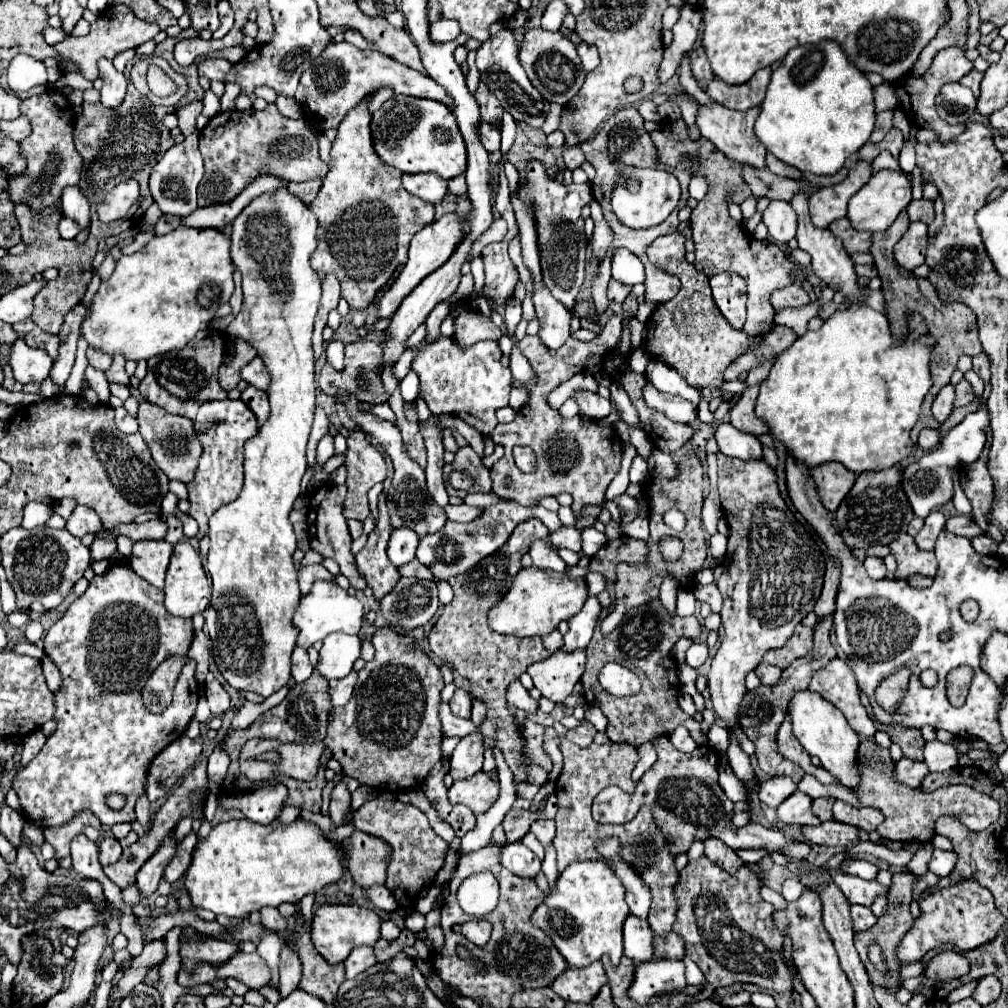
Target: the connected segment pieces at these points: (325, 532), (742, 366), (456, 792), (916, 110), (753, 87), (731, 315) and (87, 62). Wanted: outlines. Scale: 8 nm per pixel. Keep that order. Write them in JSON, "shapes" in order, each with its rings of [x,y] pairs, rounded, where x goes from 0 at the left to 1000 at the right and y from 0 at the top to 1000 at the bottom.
{"shapes":[[[[320,480],[316,482],[309,492],[307,492],[307,502],[305,502],[305,518],[307,518],[307,536],[309,536],[309,544],[313,548],[316,548],[322,554],[330,554],[336,563],[338,569],[344,571],[346,579],[354,585],[362,585],[362,575],[356,571],[356,567],[352,565],[352,556],[348,552],[348,532],[344,526],[344,516],[338,510],[340,506],[340,496],[344,490],[344,482],[338,480]]],[[[773,321],[767,323],[765,329],[757,335],[757,339],[755,339],[749,347],[737,351],[735,355],[731,355],[731,357],[719,367],[719,377],[731,377],[735,369],[745,369],[747,365],[759,361],[761,357],[771,355],[781,343],[785,343],[785,341],[789,339],[789,335],[791,335],[791,331],[789,331],[785,325],[773,323]]],[[[481,766],[471,768],[469,772],[449,776],[445,782],[445,796],[461,798],[469,802],[469,806],[483,806],[483,802],[489,800],[489,796],[495,790],[495,776],[487,774]]],[[[943,46],[941,50],[932,50],[922,65],[922,69],[916,73],[916,75],[908,75],[906,71],[894,75],[892,79],[884,81],[886,89],[888,89],[888,95],[892,99],[892,105],[894,109],[898,111],[898,115],[902,117],[904,123],[908,123],[910,127],[924,127],[930,131],[930,141],[941,141],[945,139],[949,133],[955,131],[955,125],[943,125],[939,121],[934,121],[934,117],[930,115],[928,111],[928,95],[932,93],[934,85],[939,83],[939,81],[951,81],[951,77],[955,73],[959,73],[961,69],[965,67],[965,62],[961,62],[957,56],[955,56],[955,50],[951,46]]],[[[765,65],[751,69],[743,81],[733,83],[733,85],[707,79],[699,91],[715,105],[721,105],[727,109],[743,109],[757,101],[763,77],[765,77]]],[[[717,270],[705,276],[705,288],[709,302],[715,312],[721,315],[729,327],[735,327],[739,321],[739,300],[741,300],[741,282],[733,272]]],[[[116,4],[116,6],[108,6],[104,8],[98,18],[90,24],[90,30],[86,36],[80,36],[80,38],[64,38],[63,42],[55,44],[55,52],[61,54],[64,60],[68,62],[74,62],[78,67],[80,67],[80,73],[86,77],[86,79],[96,79],[98,77],[98,69],[96,69],[96,62],[100,58],[108,58],[112,60],[116,54],[124,52],[126,48],[134,48],[138,44],[142,44],[148,40],[151,40],[159,31],[158,26],[154,23],[148,23],[146,21],[134,18],[134,14],[122,6],[122,4]]]]}

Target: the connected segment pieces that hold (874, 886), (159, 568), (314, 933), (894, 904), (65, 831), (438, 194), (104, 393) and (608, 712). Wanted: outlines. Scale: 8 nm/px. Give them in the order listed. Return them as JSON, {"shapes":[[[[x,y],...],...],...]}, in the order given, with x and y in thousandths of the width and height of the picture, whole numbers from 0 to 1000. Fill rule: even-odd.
{"shapes":[[[[830,867],[830,869],[826,869],[826,875],[838,887],[842,897],[864,899],[868,889],[872,889],[872,887],[878,889],[880,887],[880,881],[876,881],[870,873],[856,873],[856,871],[848,871],[848,869]]],[[[138,536],[132,540],[128,562],[154,583],[162,583],[172,540],[164,536]]],[[[354,897],[348,899],[318,899],[313,905],[311,911],[311,923],[309,923],[309,933],[313,937],[313,942],[326,954],[326,956],[336,956],[340,954],[350,940],[354,938],[372,938],[372,935],[378,931],[376,927],[378,911],[366,903],[358,901]]],[[[904,865],[886,867],[886,877],[884,877],[882,887],[880,887],[880,905],[870,911],[870,917],[868,917],[866,921],[862,921],[862,923],[858,923],[858,925],[854,925],[854,927],[848,927],[848,940],[850,940],[854,952],[856,952],[858,960],[860,960],[862,970],[868,974],[868,978],[870,978],[870,976],[876,978],[876,976],[882,974],[884,980],[888,980],[888,978],[892,976],[892,960],[894,960],[894,956],[890,954],[888,944],[890,944],[890,938],[894,937],[894,931],[900,927],[900,923],[902,923],[904,917],[906,917],[906,909],[904,909],[904,905],[902,905],[902,895],[906,893],[906,887],[904,887],[906,873],[908,873],[908,869],[906,869]],[[866,933],[872,935],[874,940],[876,940],[876,946],[878,946],[878,952],[880,952],[880,958],[882,958],[882,970],[874,970],[874,966],[866,960],[866,956],[864,956],[862,950],[860,950],[860,938],[862,938],[862,935],[866,935]]],[[[82,806],[80,810],[74,810],[72,815],[66,815],[66,817],[57,819],[57,821],[47,821],[47,823],[45,823],[45,833],[53,837],[57,849],[68,849],[68,837],[70,837],[70,833],[72,833],[78,825],[82,825],[82,821],[84,821],[86,817],[97,822],[100,820],[97,812],[94,812],[92,808]]],[[[400,173],[400,185],[404,190],[428,202],[438,202],[443,192],[443,181],[432,173]]],[[[86,365],[84,367],[84,375],[86,375],[86,379],[88,379],[88,383],[96,389],[96,393],[98,393],[98,399],[102,399],[102,401],[108,401],[108,379],[106,379],[106,375],[104,375],[104,371],[100,369],[100,367],[94,367],[94,365]]],[[[650,597],[650,601],[636,601],[626,605],[618,617],[608,625],[604,631],[596,631],[594,623],[590,625],[584,641],[582,641],[582,659],[580,667],[576,671],[580,694],[584,700],[592,700],[602,710],[602,730],[608,736],[628,736],[630,740],[636,740],[644,736],[650,730],[666,728],[672,718],[678,718],[683,722],[687,732],[695,740],[701,738],[701,731],[697,729],[694,717],[688,711],[682,710],[672,700],[674,690],[674,673],[672,673],[672,659],[668,657],[668,639],[676,631],[693,633],[695,631],[695,619],[689,611],[686,613],[664,613],[656,597]],[[612,657],[620,659],[622,663],[632,665],[632,671],[636,673],[636,685],[632,690],[624,692],[608,692],[604,690],[596,679],[594,679],[594,667],[598,659]]]]}

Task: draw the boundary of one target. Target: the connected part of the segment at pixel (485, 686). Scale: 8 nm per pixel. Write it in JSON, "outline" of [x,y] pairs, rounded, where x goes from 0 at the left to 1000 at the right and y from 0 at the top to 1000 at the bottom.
{"outline":[[[525,514],[517,520],[513,520],[511,528],[503,536],[501,542],[497,542],[493,548],[477,556],[469,565],[449,571],[445,575],[451,593],[447,599],[439,603],[439,609],[432,617],[426,629],[426,641],[432,651],[436,651],[441,659],[445,659],[449,665],[453,665],[459,673],[467,677],[467,687],[471,692],[477,692],[483,700],[483,712],[475,720],[475,726],[479,728],[481,740],[495,740],[501,756],[505,758],[511,774],[523,774],[521,762],[517,760],[517,738],[513,728],[513,718],[507,712],[507,706],[501,702],[501,687],[503,681],[513,675],[529,657],[541,655],[547,651],[545,645],[539,643],[539,637],[535,631],[529,633],[513,633],[513,631],[501,631],[493,629],[483,621],[483,605],[495,597],[501,587],[505,585],[511,569],[517,565],[517,552],[525,548],[525,542],[531,536],[543,534],[545,524],[533,516]]]}

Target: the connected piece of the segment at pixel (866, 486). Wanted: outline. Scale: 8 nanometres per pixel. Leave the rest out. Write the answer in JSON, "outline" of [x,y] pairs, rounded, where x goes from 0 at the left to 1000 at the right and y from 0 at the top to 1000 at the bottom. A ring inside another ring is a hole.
{"outline":[[[886,462],[872,468],[852,470],[842,490],[836,494],[828,508],[828,524],[836,532],[842,546],[860,544],[866,540],[884,540],[894,530],[898,530],[900,520],[906,514],[906,506],[894,486],[894,464]]]}

